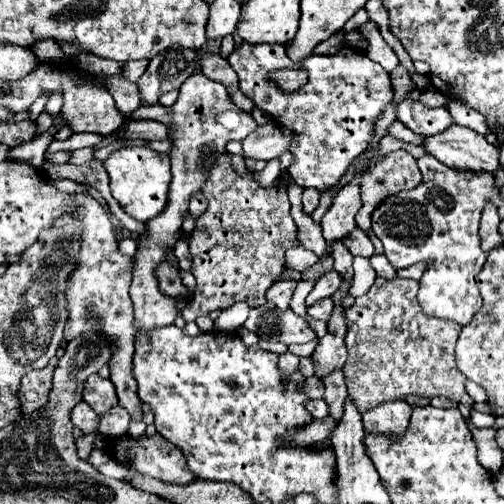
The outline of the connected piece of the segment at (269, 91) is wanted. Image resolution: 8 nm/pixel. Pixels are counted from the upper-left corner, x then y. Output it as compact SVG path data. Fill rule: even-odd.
M242 42L228 56L228 64L238 74L240 92L276 124L294 132L294 164L288 168L294 182L302 188L316 188L320 192L334 186L344 176L350 162L364 152L374 132L374 122L394 98L388 72L372 62L362 50L348 45L343 46L338 54L314 54L312 58L306 58L300 66L308 70L310 78L308 84L294 94L284 94L266 80L272 70L294 68L285 45Z

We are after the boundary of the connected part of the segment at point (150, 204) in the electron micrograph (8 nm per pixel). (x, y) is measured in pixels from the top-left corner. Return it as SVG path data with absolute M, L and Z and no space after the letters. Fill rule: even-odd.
M126 146L112 152L104 162L110 176L112 196L118 200L122 210L138 222L148 222L166 208L168 186L170 186L170 158L168 154L156 152L150 146Z

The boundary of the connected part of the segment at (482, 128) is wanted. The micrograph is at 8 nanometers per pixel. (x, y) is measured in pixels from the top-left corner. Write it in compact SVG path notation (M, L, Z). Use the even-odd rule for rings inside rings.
M448 102L448 110L452 112L452 118L456 120L456 124L470 126L472 130L476 130L482 136L490 134L488 126L484 124L484 118L476 110L472 110L472 108L468 108L468 106L460 104L460 102Z

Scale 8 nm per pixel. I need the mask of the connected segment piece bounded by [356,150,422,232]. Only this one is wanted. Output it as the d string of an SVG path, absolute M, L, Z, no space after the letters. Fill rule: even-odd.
M396 150L384 156L384 160L372 166L362 176L362 208L356 214L356 224L364 232L370 230L370 214L388 196L400 190L410 190L422 180L416 166L416 158L406 150Z

